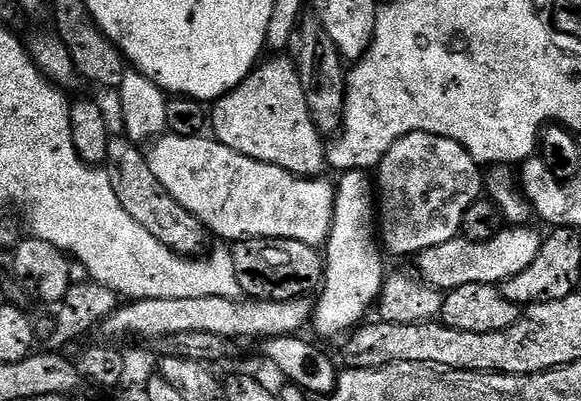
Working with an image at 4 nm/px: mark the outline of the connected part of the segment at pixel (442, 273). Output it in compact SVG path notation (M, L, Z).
M504 227L493 239L485 243L473 243L460 235L449 243L429 247L418 254L417 273L427 284L440 291L450 291L465 287L465 283L485 283L499 285L510 277L521 275L539 257L541 237L531 227Z

